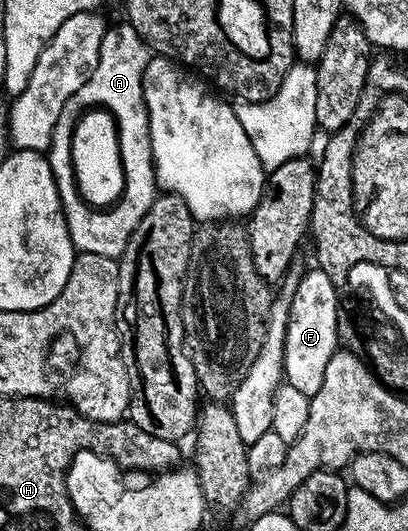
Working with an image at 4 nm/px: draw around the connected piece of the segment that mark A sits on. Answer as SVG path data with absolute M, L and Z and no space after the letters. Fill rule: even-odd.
M121 21L118 27L110 26L101 38L99 65L95 65L95 73L91 73L83 89L74 93L67 105L63 105L63 113L59 113L47 158L57 182L61 207L65 210L69 236L78 252L103 253L103 257L112 259L120 257L125 252L131 233L135 233L135 225L143 221L143 213L151 209L153 200L159 194L157 178L153 172L149 110L143 97L143 73L150 58L149 44L141 40L137 30L128 21ZM85 103L109 103L109 107L121 115L119 127L125 127L125 167L129 167L129 195L125 195L125 203L121 203L117 211L109 211L109 215L93 215L93 211L85 211L85 207L77 203L77 195L73 195L73 179L69 179L69 119L73 119L73 115L77 115Z

